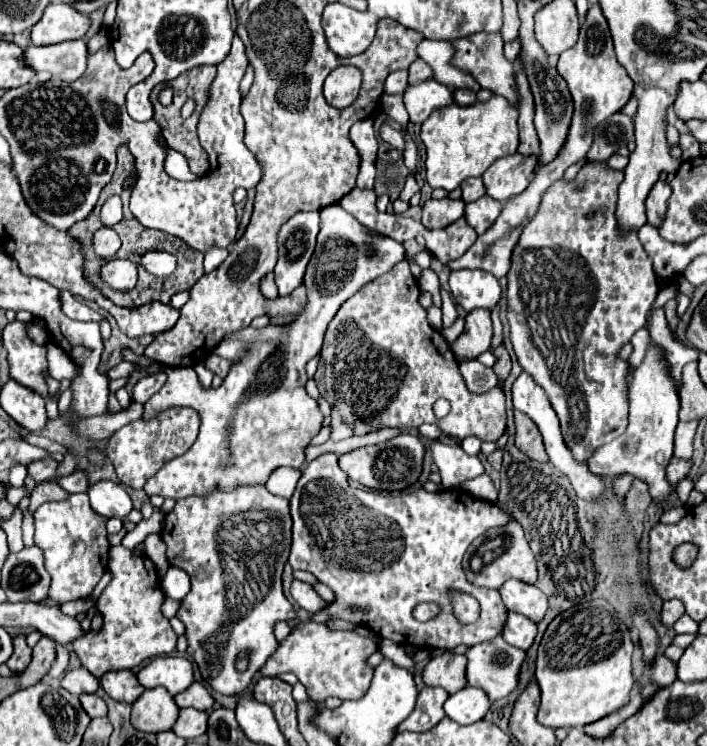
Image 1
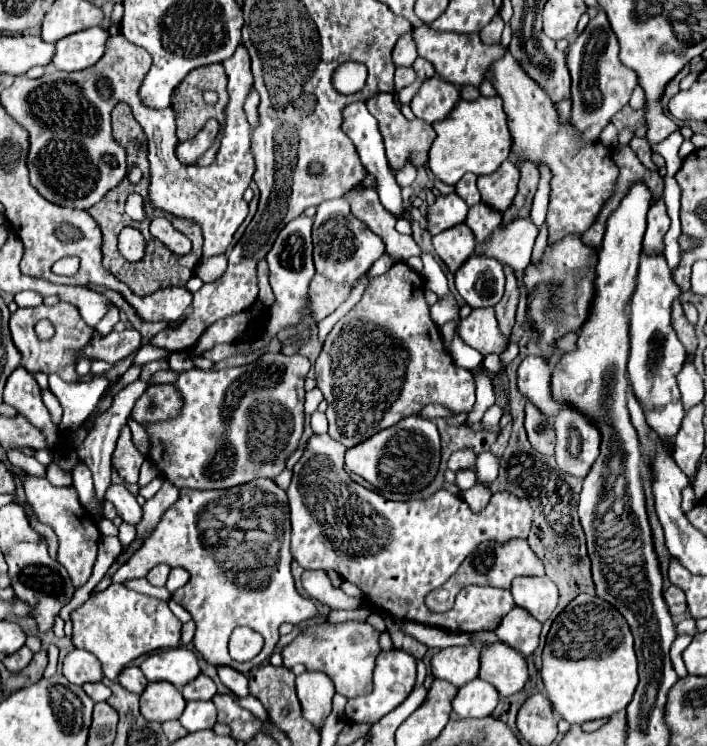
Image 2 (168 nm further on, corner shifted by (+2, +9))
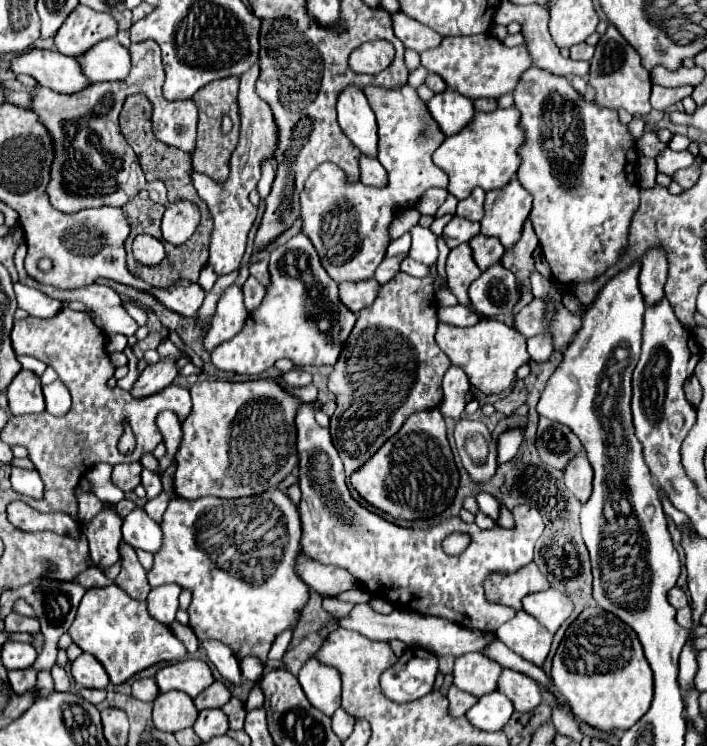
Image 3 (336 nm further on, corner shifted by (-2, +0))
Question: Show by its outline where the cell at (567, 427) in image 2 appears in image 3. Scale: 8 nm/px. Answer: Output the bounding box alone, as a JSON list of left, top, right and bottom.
[564,451,592,503]

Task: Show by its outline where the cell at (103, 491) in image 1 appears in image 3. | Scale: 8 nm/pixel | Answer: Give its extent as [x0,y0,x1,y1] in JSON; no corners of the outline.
[122,507,162,553]

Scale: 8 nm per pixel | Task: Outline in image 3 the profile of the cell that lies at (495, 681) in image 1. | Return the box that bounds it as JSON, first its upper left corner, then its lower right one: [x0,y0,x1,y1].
[498,669,542,713]

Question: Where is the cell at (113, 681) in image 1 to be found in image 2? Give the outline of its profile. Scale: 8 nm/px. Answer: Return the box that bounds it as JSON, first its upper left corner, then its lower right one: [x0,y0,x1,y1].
[116,666,148,694]

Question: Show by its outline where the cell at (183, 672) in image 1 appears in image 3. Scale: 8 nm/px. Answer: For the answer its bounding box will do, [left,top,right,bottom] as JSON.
[156,659,214,697]

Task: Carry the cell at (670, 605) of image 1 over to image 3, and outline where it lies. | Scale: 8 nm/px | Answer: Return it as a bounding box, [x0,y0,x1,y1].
[668,587,688,609]

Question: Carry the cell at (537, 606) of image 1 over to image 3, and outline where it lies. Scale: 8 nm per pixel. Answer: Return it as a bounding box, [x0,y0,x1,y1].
[522,589,574,633]

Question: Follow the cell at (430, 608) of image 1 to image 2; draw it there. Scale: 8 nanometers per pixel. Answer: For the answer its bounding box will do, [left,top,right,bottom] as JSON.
[426,538,544,612]

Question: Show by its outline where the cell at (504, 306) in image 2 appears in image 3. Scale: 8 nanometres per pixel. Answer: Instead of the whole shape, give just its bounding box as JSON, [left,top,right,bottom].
[502,221,538,283]

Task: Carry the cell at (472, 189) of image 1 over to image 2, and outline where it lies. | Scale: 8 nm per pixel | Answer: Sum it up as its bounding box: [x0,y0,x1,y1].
[456,174,480,206]

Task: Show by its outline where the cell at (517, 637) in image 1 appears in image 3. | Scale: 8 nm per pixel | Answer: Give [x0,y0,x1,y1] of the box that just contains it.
[496,611,554,667]

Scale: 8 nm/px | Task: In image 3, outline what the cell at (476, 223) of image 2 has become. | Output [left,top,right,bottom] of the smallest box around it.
[470,235,504,271]

